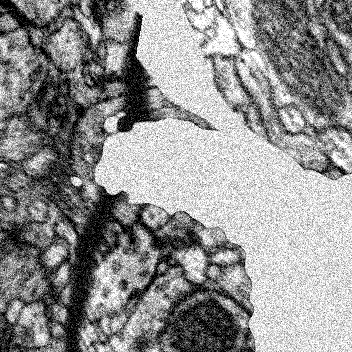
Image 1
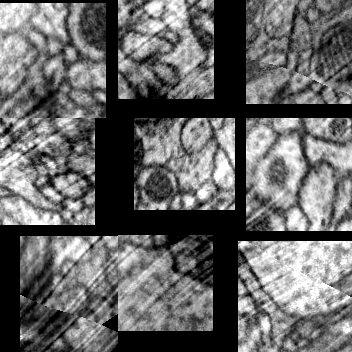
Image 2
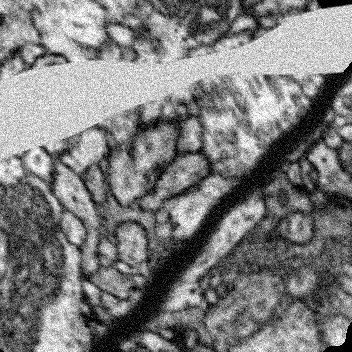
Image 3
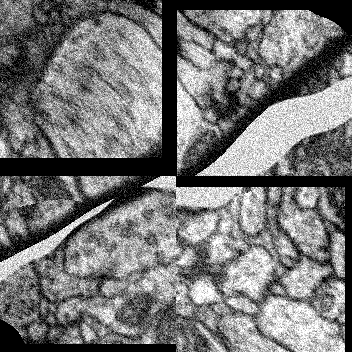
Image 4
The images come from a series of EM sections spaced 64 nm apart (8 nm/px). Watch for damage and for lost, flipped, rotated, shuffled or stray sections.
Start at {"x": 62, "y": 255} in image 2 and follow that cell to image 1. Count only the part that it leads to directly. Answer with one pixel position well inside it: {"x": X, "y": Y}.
{"x": 52, "y": 258}

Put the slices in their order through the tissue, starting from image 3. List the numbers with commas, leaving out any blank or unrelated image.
3, 4, 1, 2

